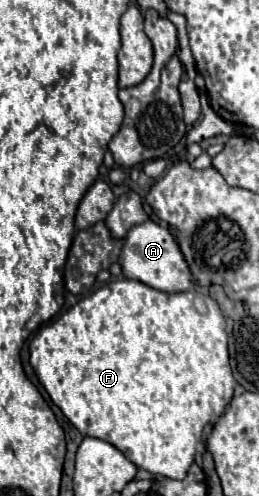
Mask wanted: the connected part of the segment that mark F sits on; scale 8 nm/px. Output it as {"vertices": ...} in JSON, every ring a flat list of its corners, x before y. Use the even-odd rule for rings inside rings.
{"vertices":[[116,279,116,281,106,283,102,289,94,291,92,295,84,297,82,301,78,301,70,311,66,311,54,323,40,329,36,333,36,337,32,339,32,343,30,343,30,363,36,371,42,387,48,391,50,399,62,409,62,413,68,417,68,421,82,435,98,437,98,439,104,439,104,441,112,443,136,467,146,469,152,475,164,475,164,477,170,477,170,479,184,479,186,473,188,473,188,467,194,463,196,447,202,439,204,425,218,419,224,413,224,409,230,403,232,393,234,393,237,385,234,377,232,377,232,369,230,369,230,361,228,361,228,341,226,341,224,325,226,325,226,321,224,321,224,315,218,309,218,303,212,297,196,291,194,287,190,287,188,291,182,291,182,293,164,293,164,291,148,287,140,281]]}

